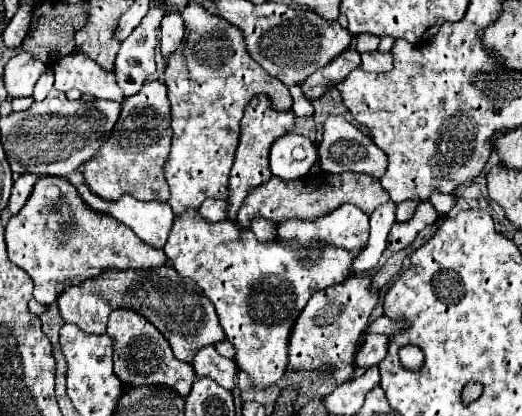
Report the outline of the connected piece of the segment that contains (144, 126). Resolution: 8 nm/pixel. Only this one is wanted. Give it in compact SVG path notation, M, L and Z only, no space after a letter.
M160 81L144 83L140 93L124 99L120 119L100 155L84 163L84 179L88 187L104 197L118 199L124 193L130 193L142 201L168 201L170 189L162 175L162 163L168 157L172 141L170 127L170 101L166 95L166 85Z

